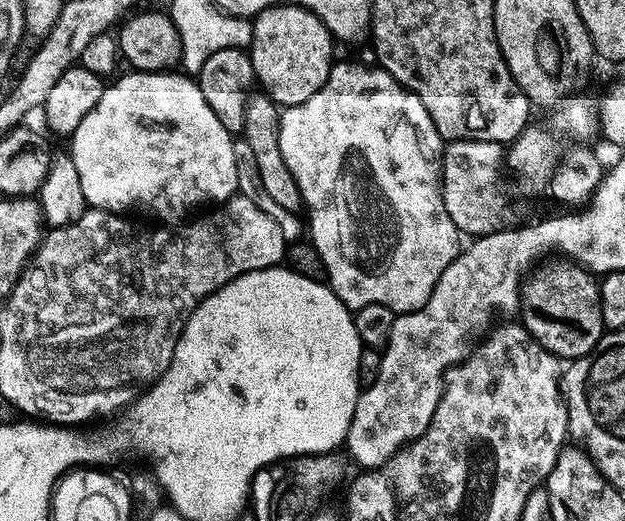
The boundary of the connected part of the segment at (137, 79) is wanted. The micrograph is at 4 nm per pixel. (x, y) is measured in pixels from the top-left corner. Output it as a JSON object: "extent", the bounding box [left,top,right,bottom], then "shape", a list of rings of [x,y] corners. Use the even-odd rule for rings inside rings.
{"extent":[68,70,238,221],"shape":[[[131,70],[129,74],[119,74],[115,83],[103,90],[96,109],[80,121],[68,139],[68,154],[76,165],[76,173],[80,173],[80,189],[84,189],[87,204],[115,213],[129,212],[129,207],[147,207],[158,211],[162,219],[182,221],[187,218],[186,211],[201,203],[221,205],[231,199],[238,191],[234,139],[231,131],[220,125],[220,117],[208,109],[197,82],[186,73]]]}

